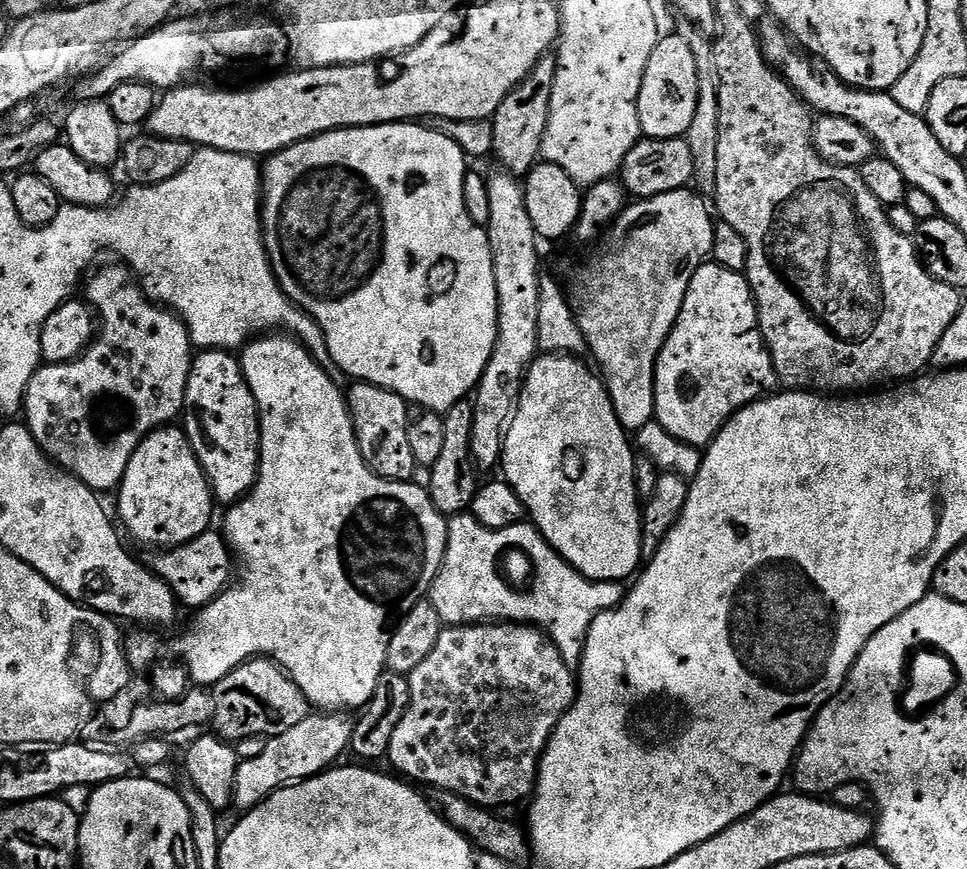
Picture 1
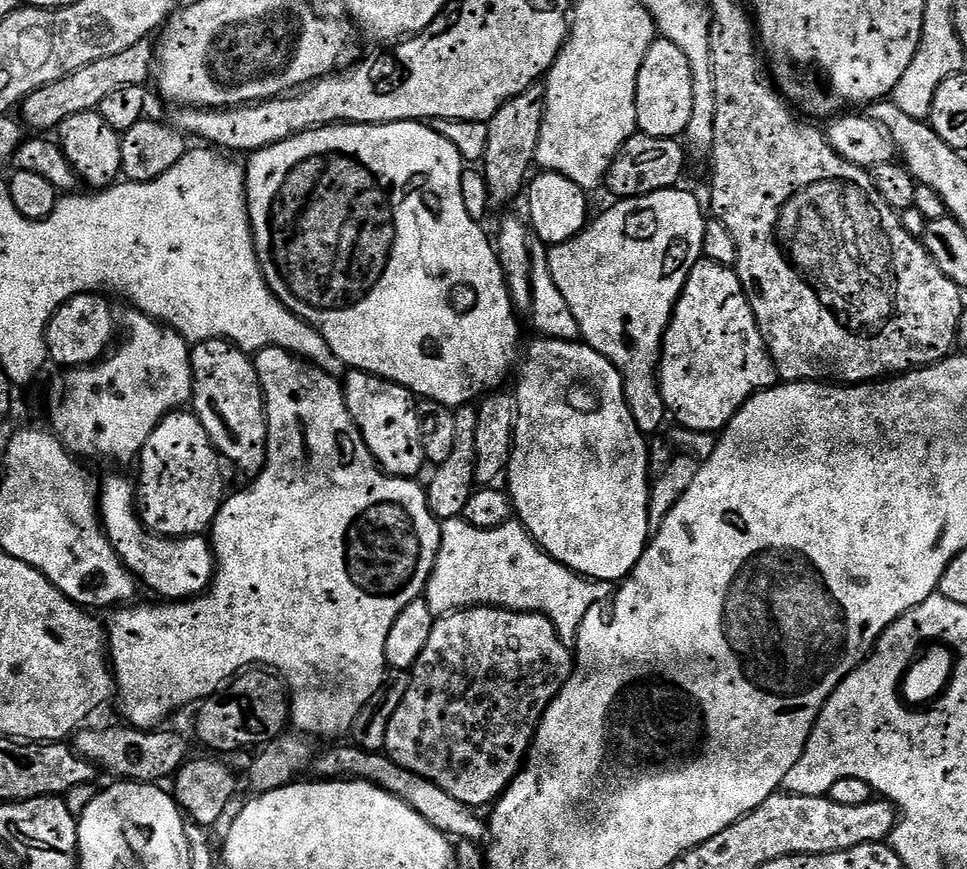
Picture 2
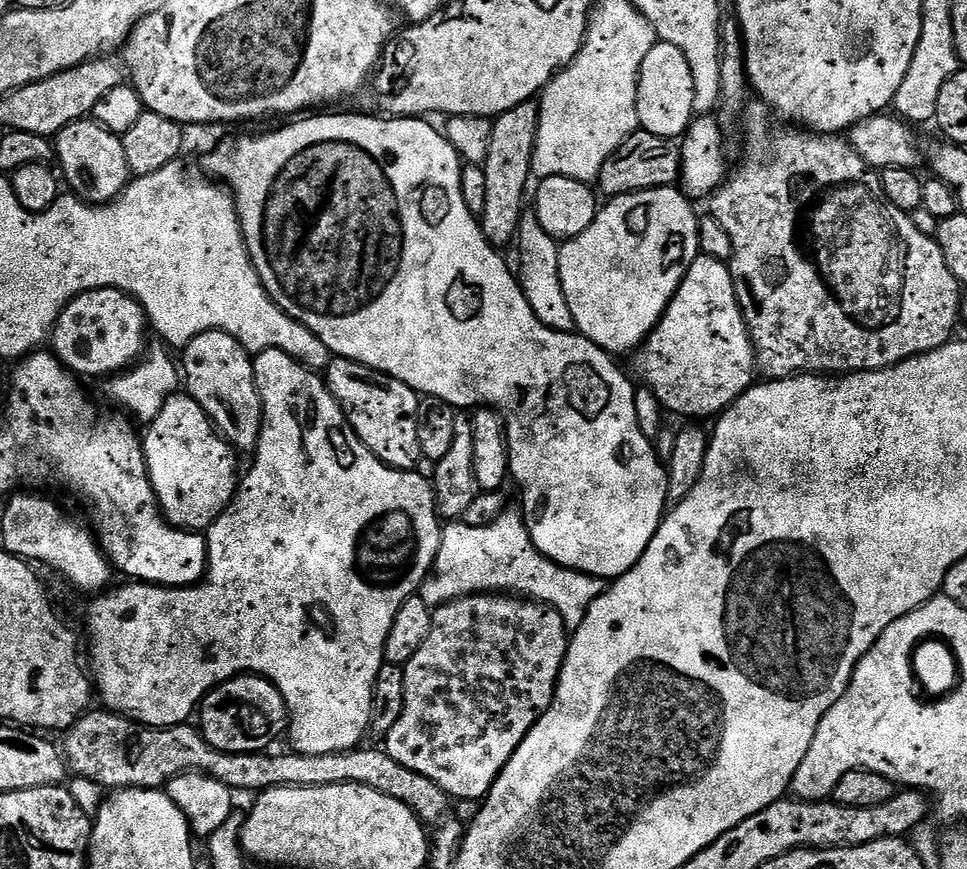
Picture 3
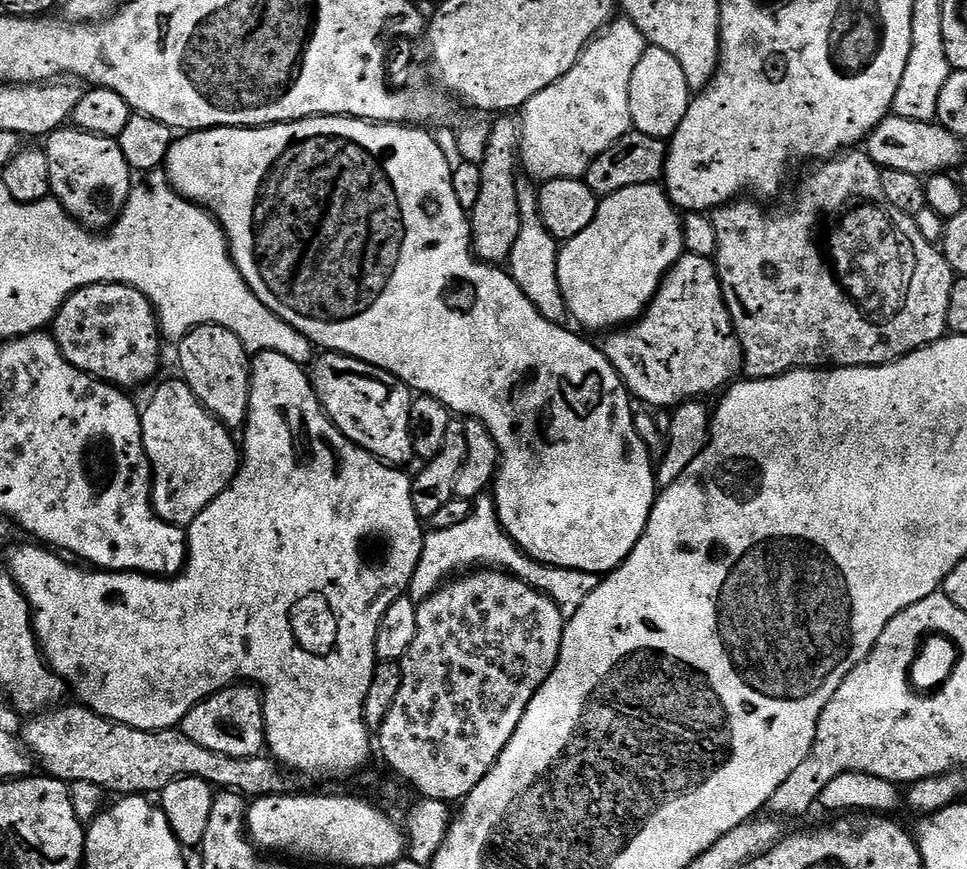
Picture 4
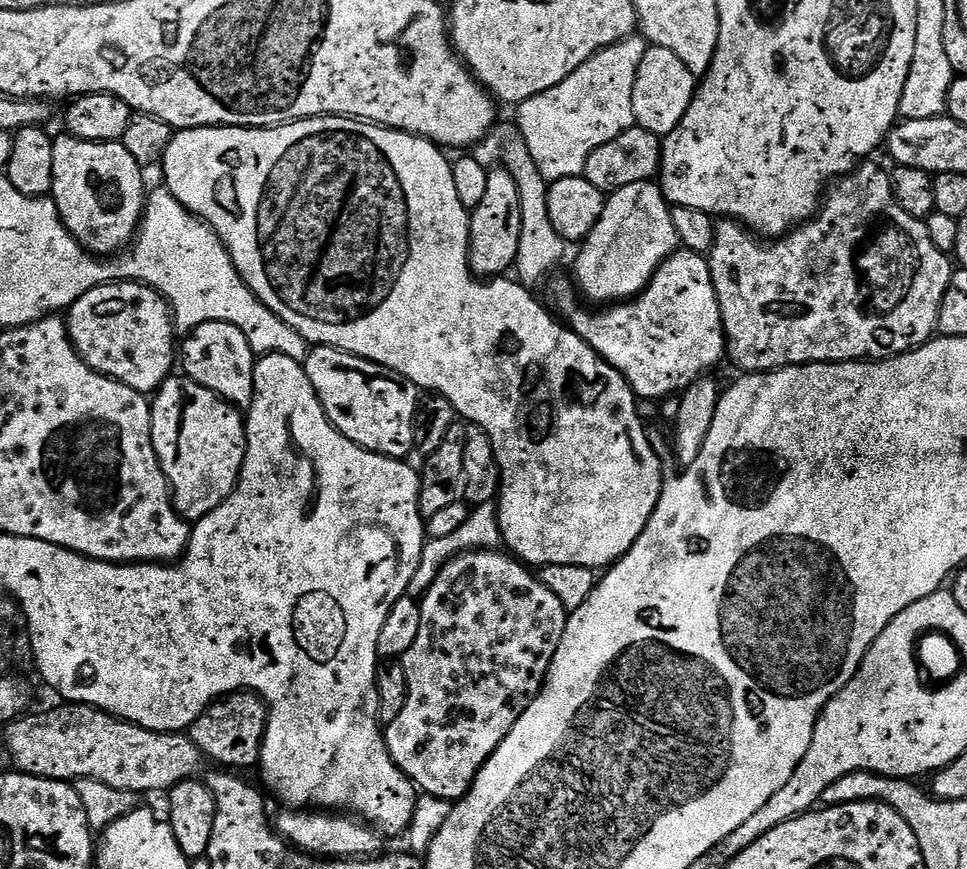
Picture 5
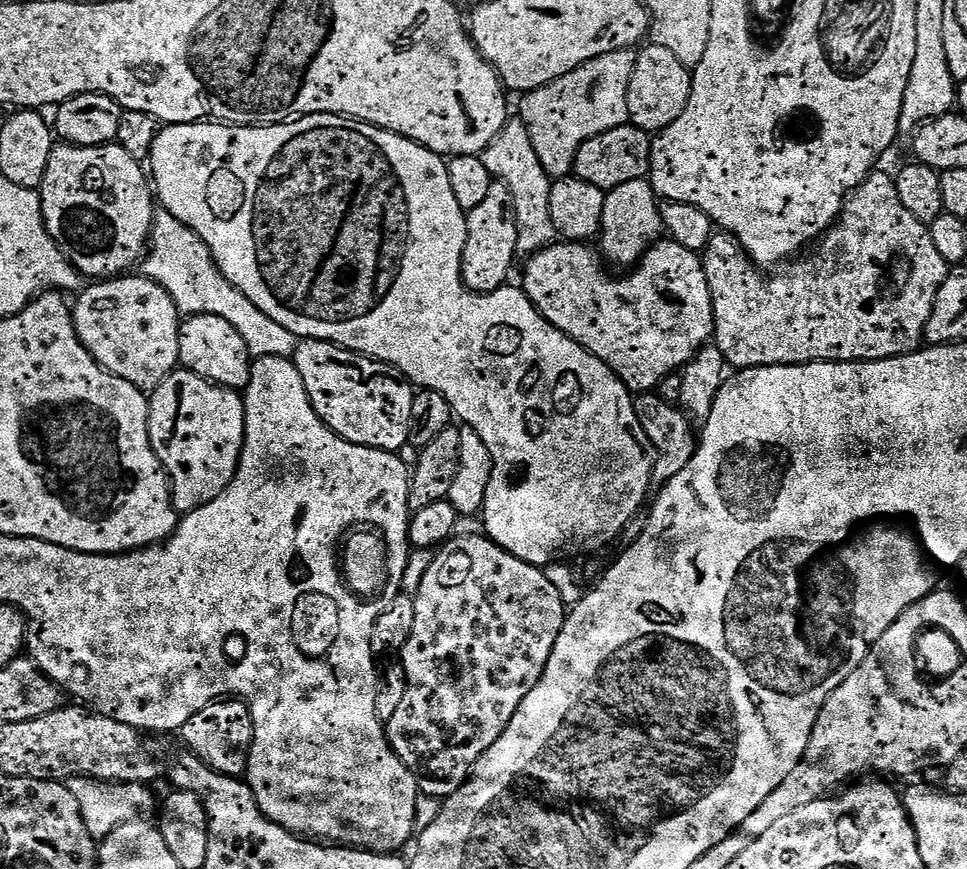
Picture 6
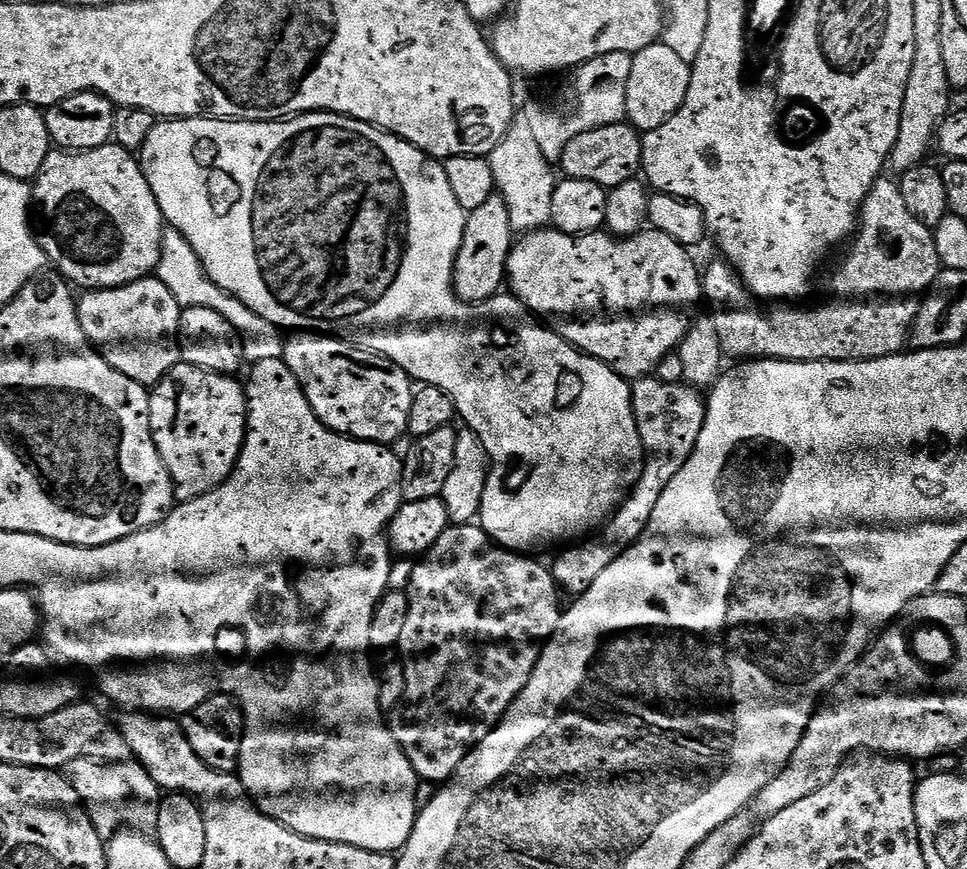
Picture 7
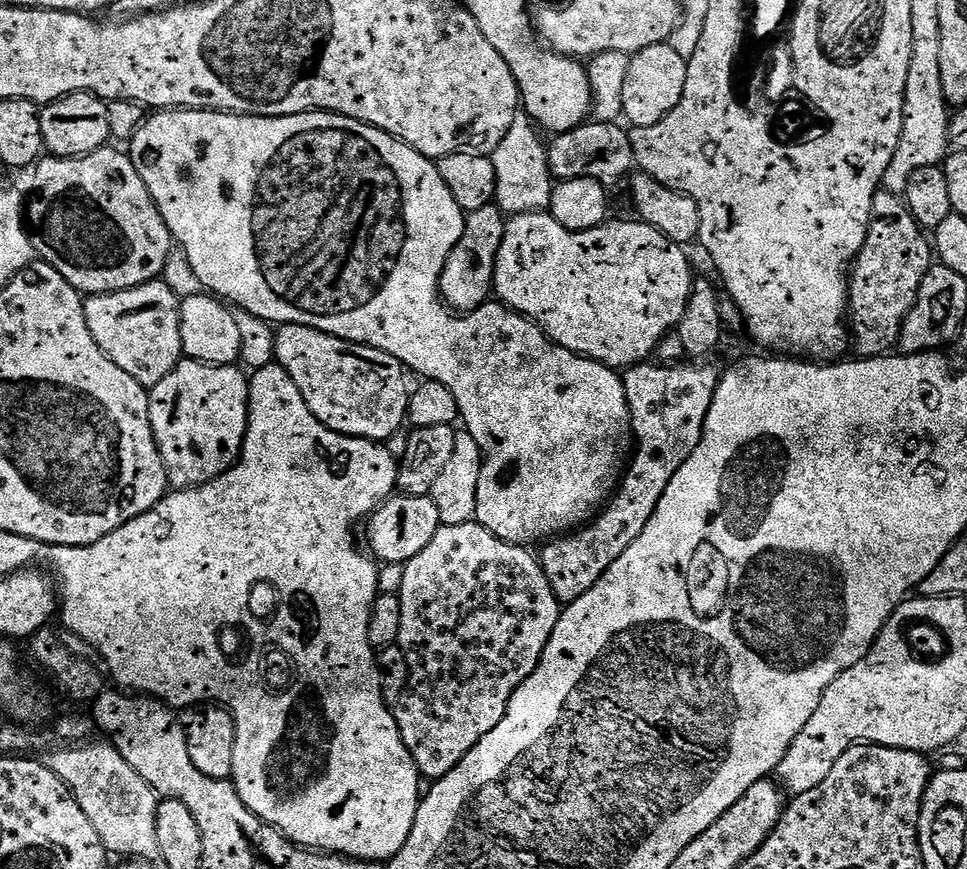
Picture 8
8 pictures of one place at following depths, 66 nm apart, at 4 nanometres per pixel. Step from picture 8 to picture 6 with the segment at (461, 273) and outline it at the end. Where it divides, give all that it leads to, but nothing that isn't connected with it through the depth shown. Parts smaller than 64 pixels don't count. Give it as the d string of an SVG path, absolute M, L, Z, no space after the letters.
M494 182L486 194L486 199L474 210L467 213L466 246L462 250L462 278L471 292L493 292L505 287L509 283L508 275L512 272L512 263L518 260L516 247L518 246L518 222L514 214L514 194L510 194L510 186Z

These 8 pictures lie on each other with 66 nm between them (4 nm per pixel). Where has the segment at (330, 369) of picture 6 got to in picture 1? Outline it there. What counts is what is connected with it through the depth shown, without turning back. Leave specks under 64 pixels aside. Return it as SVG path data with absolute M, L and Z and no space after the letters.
M356 382L351 385L352 389L347 389L346 399L348 401L348 413L352 415L352 421L356 427L356 437L362 450L362 458L372 469L377 472L384 480L411 481L414 470L417 466L414 453L410 451L410 405L403 400L396 392L391 392L385 388L379 388L373 384Z

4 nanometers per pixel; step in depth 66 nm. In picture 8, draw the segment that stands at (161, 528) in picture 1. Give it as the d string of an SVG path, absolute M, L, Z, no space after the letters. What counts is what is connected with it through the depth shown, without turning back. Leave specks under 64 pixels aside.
M184 358L177 364L175 370L170 374L166 374L166 378L162 378L162 382L158 382L150 389L148 393L150 426L152 427L154 438L156 439L156 445L160 451L160 457L168 471L168 483L173 489L183 490L186 488L197 488L203 484L209 484L214 478L218 478L223 472L227 472L240 456L240 451L244 448L244 435L248 429L248 386L250 380L247 375L243 376L238 369L239 367L231 364L203 364L197 360Z

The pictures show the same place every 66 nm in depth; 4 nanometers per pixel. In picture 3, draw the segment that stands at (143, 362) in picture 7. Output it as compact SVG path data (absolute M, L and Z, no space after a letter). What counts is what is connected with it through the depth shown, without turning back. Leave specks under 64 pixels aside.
M96 288L93 292L75 296L65 306L50 333L50 348L77 377L111 378L135 365L145 355L148 336L150 325L144 307L133 296L119 292L117 288Z

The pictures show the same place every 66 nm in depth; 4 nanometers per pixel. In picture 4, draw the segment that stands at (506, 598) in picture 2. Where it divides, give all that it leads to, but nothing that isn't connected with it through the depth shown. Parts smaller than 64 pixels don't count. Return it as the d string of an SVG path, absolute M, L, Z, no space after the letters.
M484 498L479 504L477 510L475 507L467 519L458 526L437 528L427 533L426 547L412 579L410 596L413 601L423 602L439 591L449 578L479 568L507 572L520 580L525 580L530 586L544 592L568 614L575 612L599 586L601 577L595 572L583 572L577 568L555 568L527 556L521 548L516 547L515 541L500 524L495 503L491 499Z

